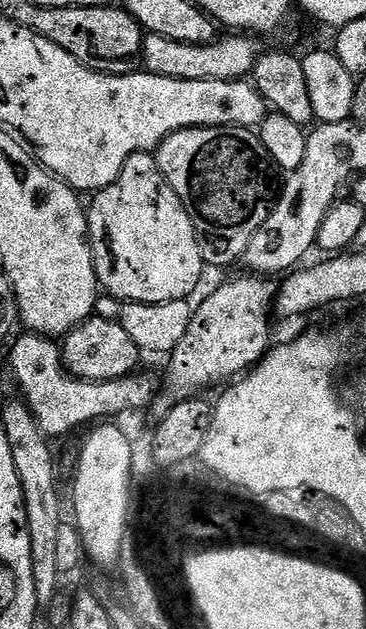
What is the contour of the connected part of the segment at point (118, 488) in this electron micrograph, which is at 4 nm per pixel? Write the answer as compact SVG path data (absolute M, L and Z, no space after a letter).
M103 422L98 426L92 427L91 433L87 436L87 441L83 444L83 449L79 452L79 469L75 472L75 517L73 523L79 531L79 536L82 540L82 551L89 557L95 564L100 566L107 566L109 561L113 558L114 552L119 552L119 543L123 540L123 520L127 520L127 474L130 471L129 462L127 462L127 436L119 428L114 428L114 423Z

